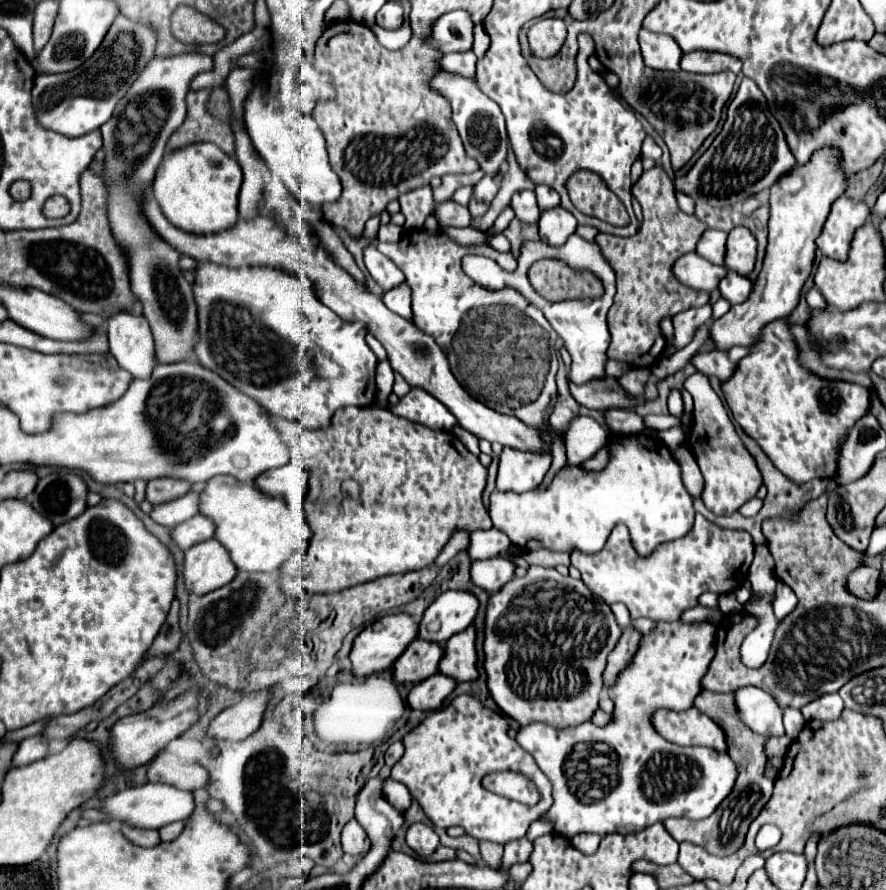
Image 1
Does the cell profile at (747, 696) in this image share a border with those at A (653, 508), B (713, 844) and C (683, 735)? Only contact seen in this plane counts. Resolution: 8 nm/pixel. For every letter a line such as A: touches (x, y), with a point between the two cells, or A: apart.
A: apart
B: touches (742, 722)
C: apart

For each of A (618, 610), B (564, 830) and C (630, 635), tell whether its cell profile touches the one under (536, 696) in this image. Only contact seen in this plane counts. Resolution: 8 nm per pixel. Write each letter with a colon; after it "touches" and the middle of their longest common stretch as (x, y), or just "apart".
A: touches (614, 616)
B: touches (553, 724)
C: touches (607, 659)

